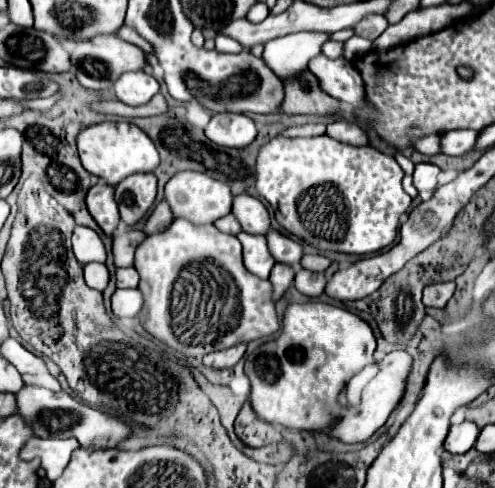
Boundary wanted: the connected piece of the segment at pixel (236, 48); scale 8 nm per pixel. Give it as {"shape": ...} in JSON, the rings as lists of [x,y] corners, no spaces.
{"shape":[[[218,34],[218,36],[216,36],[216,50],[218,50],[218,52],[224,52],[224,54],[238,54],[238,52],[242,52],[244,48],[242,48],[240,42],[232,40],[230,36]]]}

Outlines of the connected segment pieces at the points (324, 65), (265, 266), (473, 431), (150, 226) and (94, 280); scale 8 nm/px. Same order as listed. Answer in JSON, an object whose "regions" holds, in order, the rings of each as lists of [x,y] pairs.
{"regions":[[[[320,54],[320,56],[316,56],[316,60],[312,60],[308,70],[318,78],[320,88],[328,96],[332,96],[340,102],[346,102],[354,108],[364,106],[362,76],[354,70],[354,66],[348,60],[344,60],[344,58],[330,60],[324,54]]],[[[240,232],[238,240],[242,242],[242,248],[244,248],[244,264],[246,264],[246,268],[252,274],[260,276],[260,278],[268,278],[270,270],[274,266],[274,258],[272,258],[272,254],[268,250],[266,238]]],[[[462,422],[458,426],[452,426],[446,440],[444,440],[444,450],[448,450],[450,454],[464,454],[468,452],[476,438],[478,438],[478,426],[474,422]]],[[[160,202],[160,204],[152,210],[150,218],[146,220],[146,224],[144,224],[144,232],[146,232],[146,234],[162,232],[162,230],[166,230],[166,228],[172,224],[172,220],[174,220],[174,216],[172,216],[168,204],[166,204],[166,202]]],[[[88,262],[88,264],[84,264],[84,278],[86,278],[86,284],[90,288],[102,292],[108,284],[108,270],[106,270],[104,264]]]]}

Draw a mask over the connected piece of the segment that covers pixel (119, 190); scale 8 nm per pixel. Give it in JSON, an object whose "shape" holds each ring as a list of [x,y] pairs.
{"shape":[[[138,172],[126,176],[114,186],[114,198],[120,208],[122,220],[132,226],[136,224],[154,204],[156,198],[156,176],[152,172]]]}

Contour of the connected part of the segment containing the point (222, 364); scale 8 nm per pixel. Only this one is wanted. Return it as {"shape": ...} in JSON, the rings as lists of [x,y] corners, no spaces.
{"shape":[[[236,344],[236,348],[212,352],[210,356],[204,356],[204,366],[214,368],[214,370],[232,368],[234,364],[238,364],[238,360],[244,356],[244,352],[246,352],[246,344]]]}

